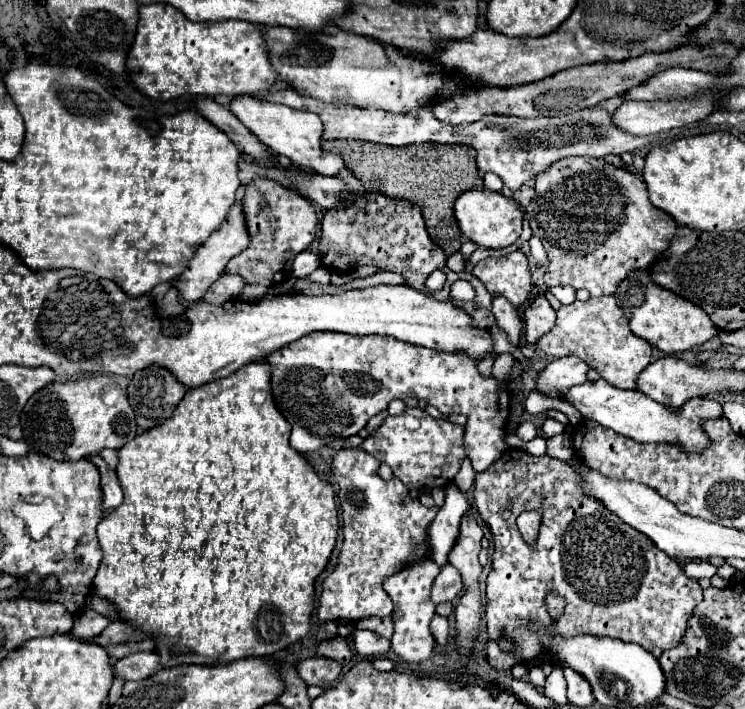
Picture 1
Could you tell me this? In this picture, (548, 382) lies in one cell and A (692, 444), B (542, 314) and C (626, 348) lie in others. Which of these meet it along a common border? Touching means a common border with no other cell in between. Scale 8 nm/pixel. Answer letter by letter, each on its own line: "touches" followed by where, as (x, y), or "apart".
A: touches (571, 386)
B: apart
C: touches (572, 357)

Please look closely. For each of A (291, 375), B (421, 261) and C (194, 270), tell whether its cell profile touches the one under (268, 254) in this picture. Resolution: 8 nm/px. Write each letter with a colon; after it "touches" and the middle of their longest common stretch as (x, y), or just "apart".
A: apart
B: touches (319, 226)
C: touches (248, 235)

